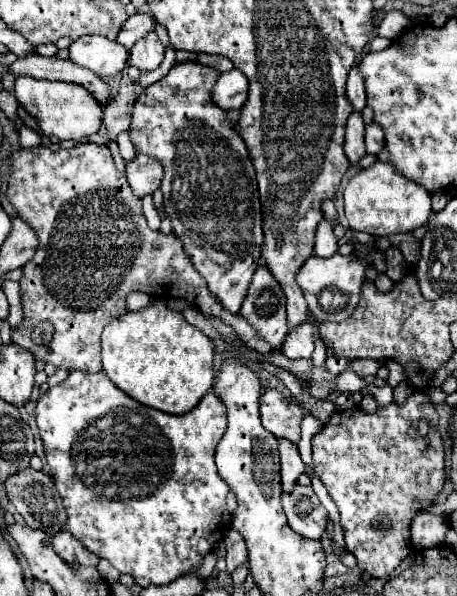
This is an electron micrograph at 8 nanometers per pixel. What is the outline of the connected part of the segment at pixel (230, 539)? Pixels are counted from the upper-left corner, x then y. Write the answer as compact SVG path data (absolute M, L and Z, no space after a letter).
M229 529L229 533L225 535L225 545L227 545L227 557L225 557L227 559L227 571L233 573L237 567L241 567L249 561L245 539L235 529Z

